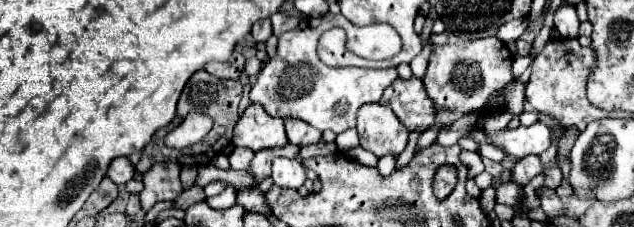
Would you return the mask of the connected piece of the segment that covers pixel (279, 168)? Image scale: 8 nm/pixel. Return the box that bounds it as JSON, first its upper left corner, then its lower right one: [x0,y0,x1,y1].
[271,158,307,188]

